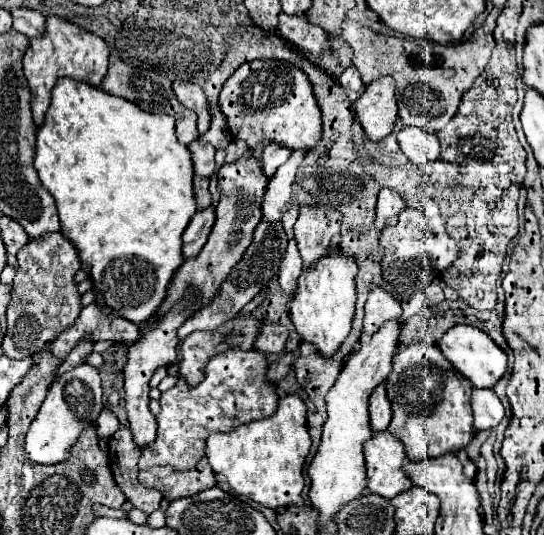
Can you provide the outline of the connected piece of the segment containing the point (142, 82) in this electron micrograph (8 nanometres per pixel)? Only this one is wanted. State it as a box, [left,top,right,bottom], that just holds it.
[102,57,198,145]

